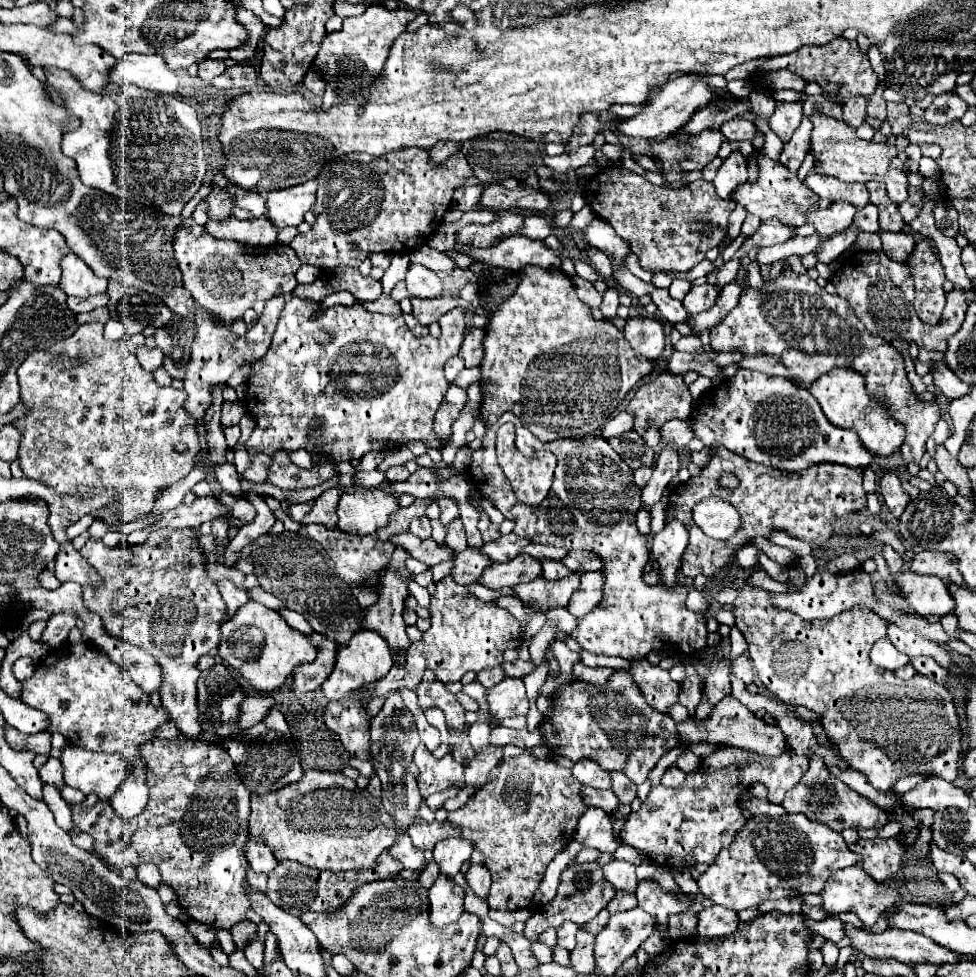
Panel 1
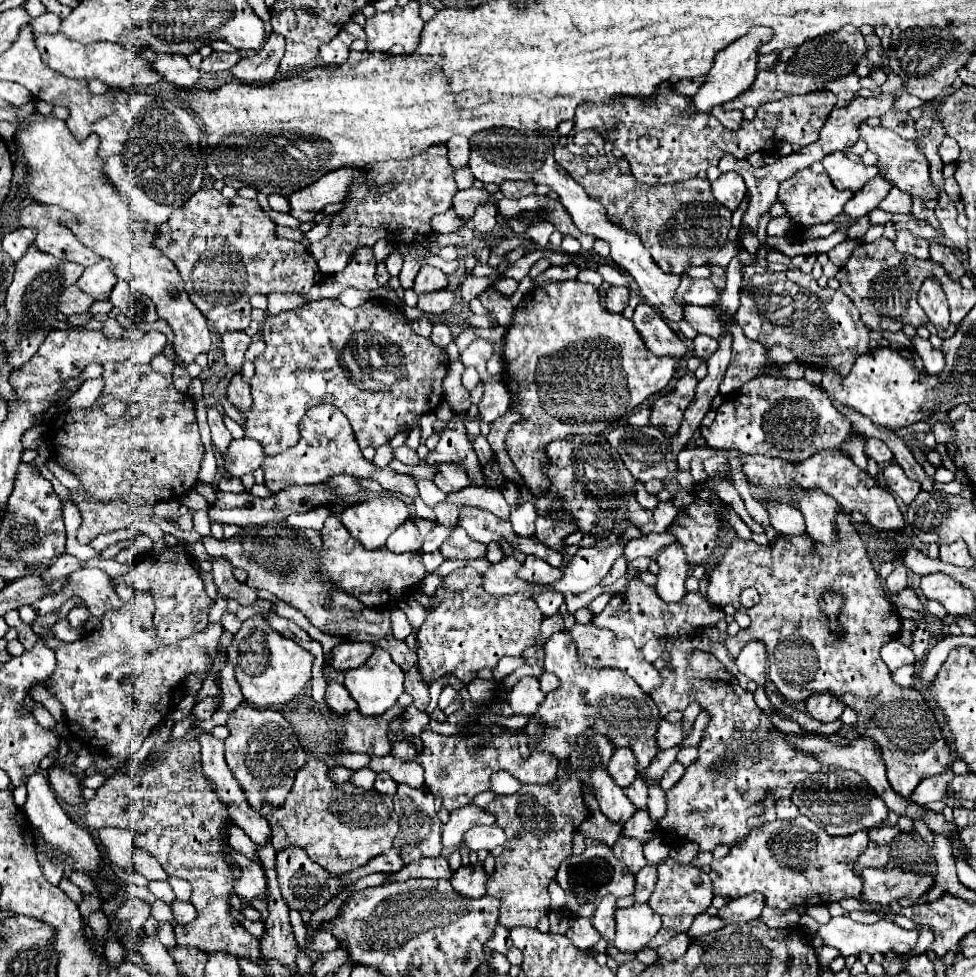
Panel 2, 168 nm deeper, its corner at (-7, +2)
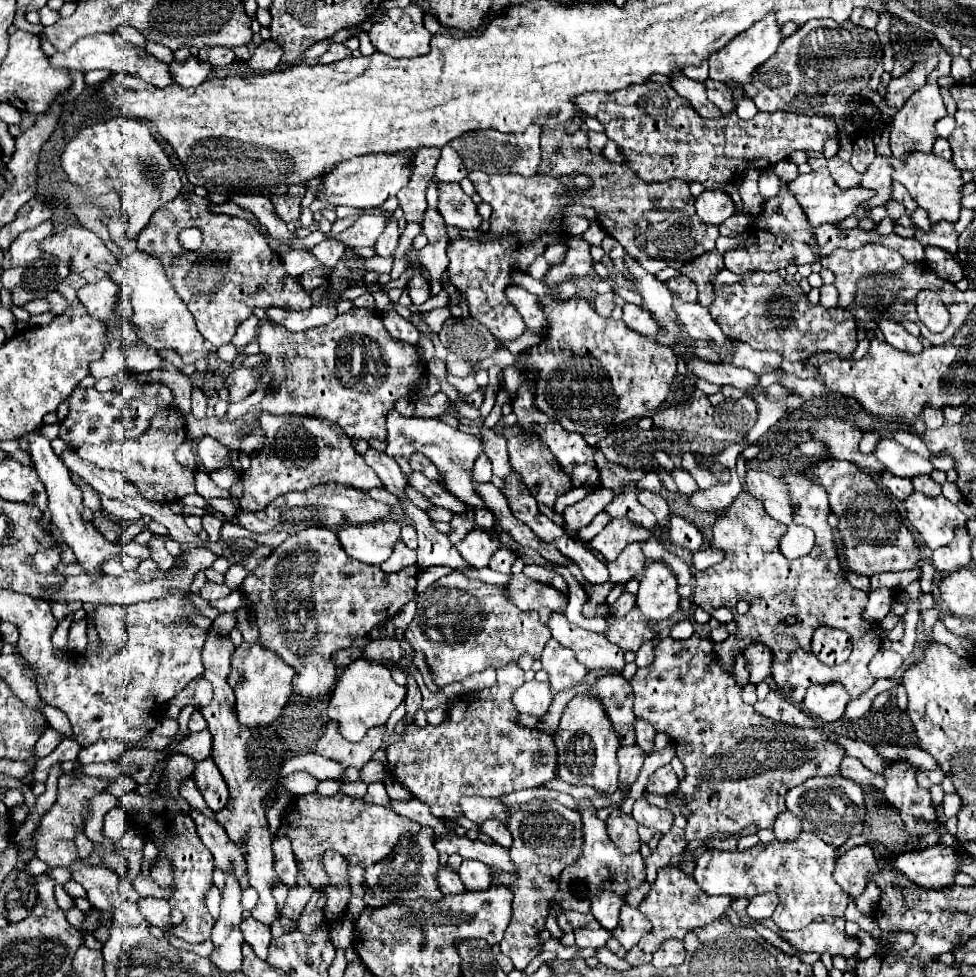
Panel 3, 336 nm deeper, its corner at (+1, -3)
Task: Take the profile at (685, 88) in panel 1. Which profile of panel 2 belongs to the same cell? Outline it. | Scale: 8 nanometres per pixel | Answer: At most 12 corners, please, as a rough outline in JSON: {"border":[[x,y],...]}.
{"border":[[754,26],[716,56],[696,112],[734,100],[758,74],[772,30]]}

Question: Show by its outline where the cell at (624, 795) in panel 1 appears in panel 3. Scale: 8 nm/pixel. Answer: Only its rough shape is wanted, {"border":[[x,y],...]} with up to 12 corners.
{"border":[[636,799],[632,817],[660,833],[670,831],[672,813]]}

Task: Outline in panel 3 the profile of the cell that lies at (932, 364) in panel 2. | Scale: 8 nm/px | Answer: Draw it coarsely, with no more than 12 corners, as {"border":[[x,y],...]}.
{"border":[[880,321],[886,341],[908,353],[922,353],[918,337],[896,321]]}

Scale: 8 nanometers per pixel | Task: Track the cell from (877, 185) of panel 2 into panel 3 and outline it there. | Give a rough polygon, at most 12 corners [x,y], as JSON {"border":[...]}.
{"border":[[876,157],[862,175],[860,187],[876,191],[862,207],[886,205],[892,197],[892,167]]}

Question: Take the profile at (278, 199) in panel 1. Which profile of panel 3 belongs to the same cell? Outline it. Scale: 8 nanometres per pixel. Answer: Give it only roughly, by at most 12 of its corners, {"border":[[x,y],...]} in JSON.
{"border":[[412,153],[368,155],[320,177],[334,207],[378,207],[408,183]]}

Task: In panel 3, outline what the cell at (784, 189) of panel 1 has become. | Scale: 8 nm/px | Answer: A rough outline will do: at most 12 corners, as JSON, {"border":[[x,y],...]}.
{"border":[[824,169],[798,175],[788,191],[812,227],[852,215],[872,197],[836,187]]}

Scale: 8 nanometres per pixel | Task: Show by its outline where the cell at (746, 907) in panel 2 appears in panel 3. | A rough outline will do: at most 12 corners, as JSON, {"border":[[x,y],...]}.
{"border":[[756,895],[746,907],[752,921],[768,919],[776,909],[776,895]]}

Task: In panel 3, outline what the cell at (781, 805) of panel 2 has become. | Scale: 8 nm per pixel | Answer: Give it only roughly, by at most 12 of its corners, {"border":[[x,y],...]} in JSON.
{"border":[[784,811],[772,829],[782,841],[796,839],[802,831],[800,821]]}

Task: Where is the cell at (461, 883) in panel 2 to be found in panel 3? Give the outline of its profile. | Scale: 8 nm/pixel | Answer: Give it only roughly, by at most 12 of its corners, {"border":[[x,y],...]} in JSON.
{"border":[[474,859],[462,861],[460,875],[466,891],[490,887],[490,867]]}

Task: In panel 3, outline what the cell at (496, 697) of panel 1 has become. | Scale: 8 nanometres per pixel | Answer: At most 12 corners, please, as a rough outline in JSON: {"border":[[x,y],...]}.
{"border":[[528,681],[512,695],[520,713],[544,715],[552,703],[548,683]]}

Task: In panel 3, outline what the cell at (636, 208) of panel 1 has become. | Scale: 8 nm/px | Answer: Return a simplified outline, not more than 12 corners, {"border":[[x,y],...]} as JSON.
{"border":[[542,131],[540,173],[588,175],[574,203],[648,273],[714,249],[682,179],[644,183]]}

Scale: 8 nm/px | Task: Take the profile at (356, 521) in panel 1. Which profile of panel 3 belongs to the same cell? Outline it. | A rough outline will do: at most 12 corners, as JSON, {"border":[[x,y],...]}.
{"border":[[386,519],[342,527],[338,539],[350,557],[380,565],[400,539]]}

